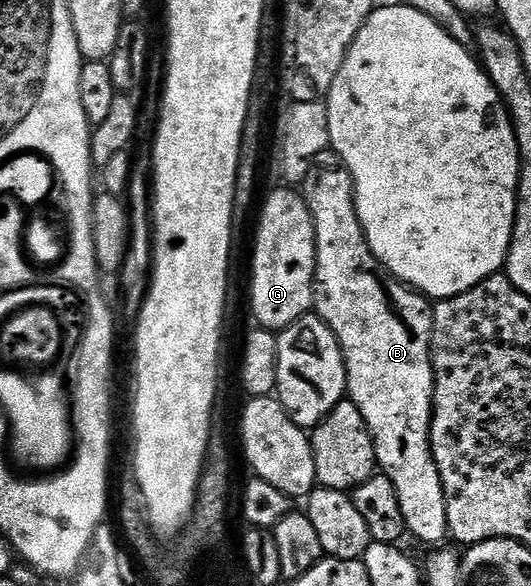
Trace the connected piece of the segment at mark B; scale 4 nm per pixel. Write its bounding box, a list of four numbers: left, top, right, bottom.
[304,166,450,546]

